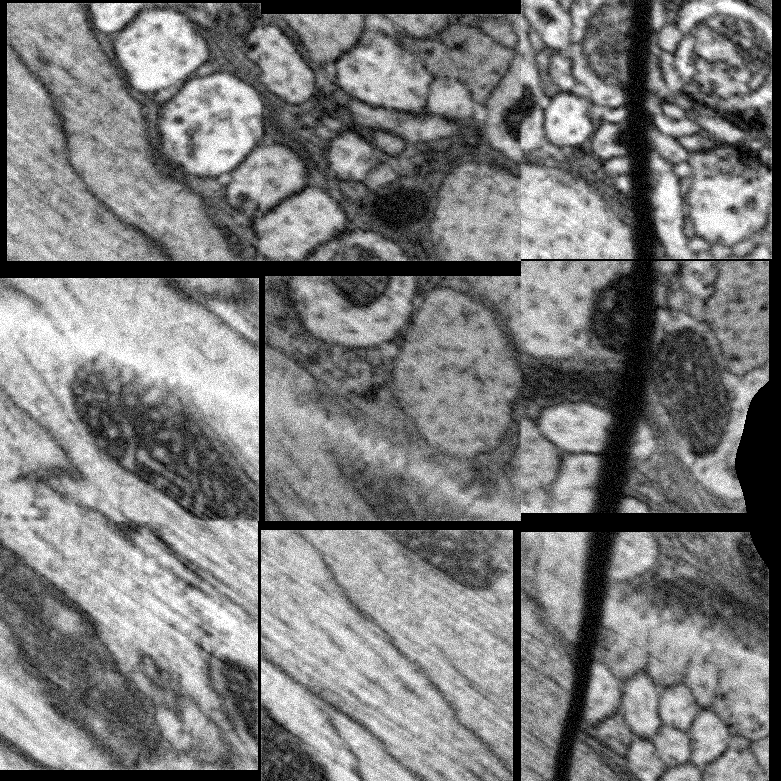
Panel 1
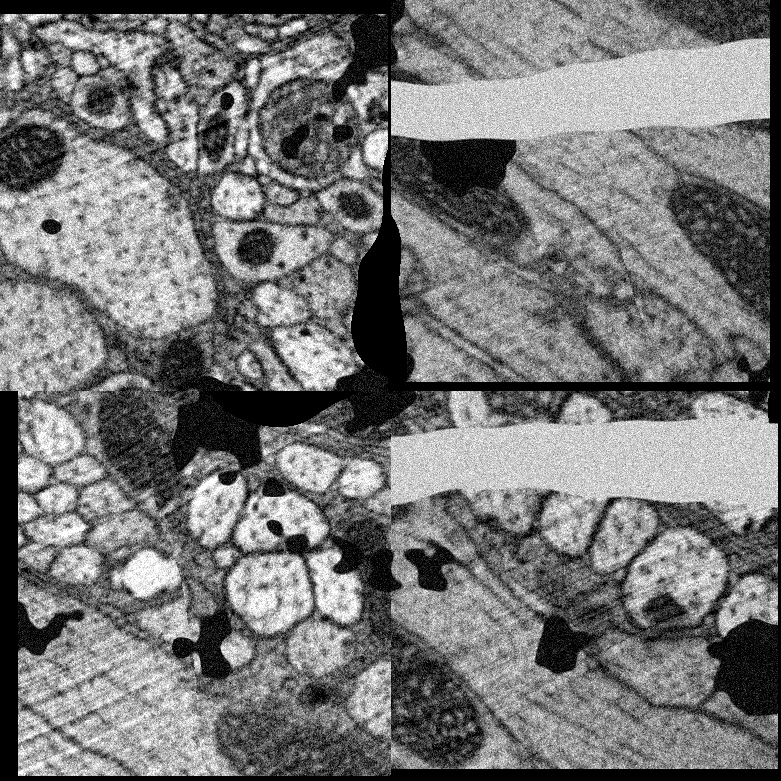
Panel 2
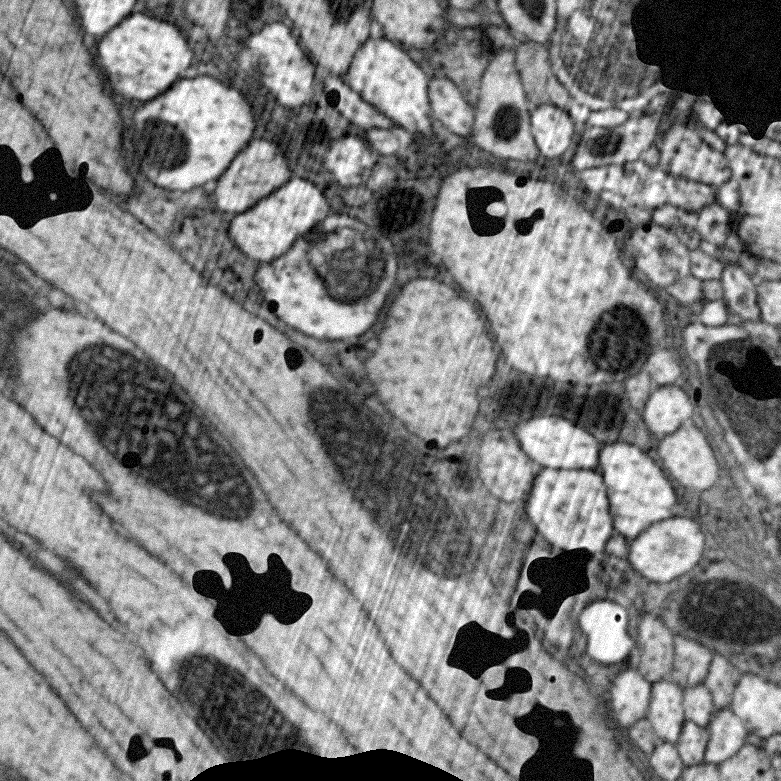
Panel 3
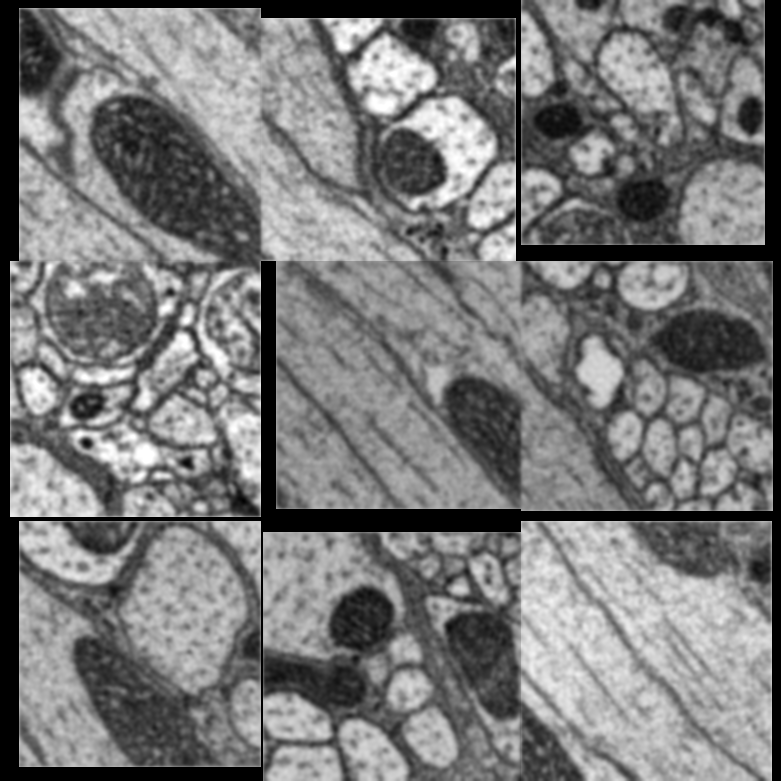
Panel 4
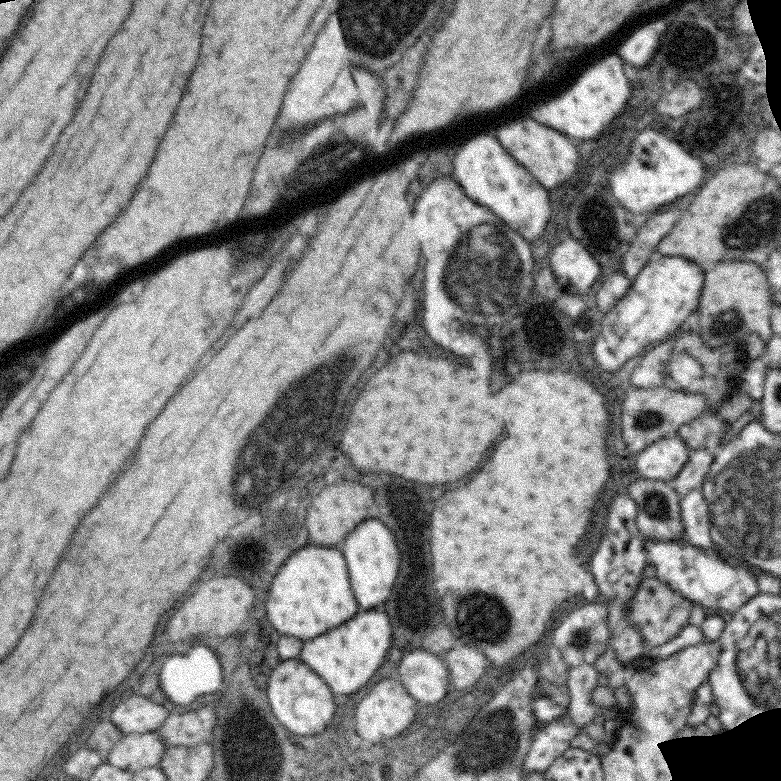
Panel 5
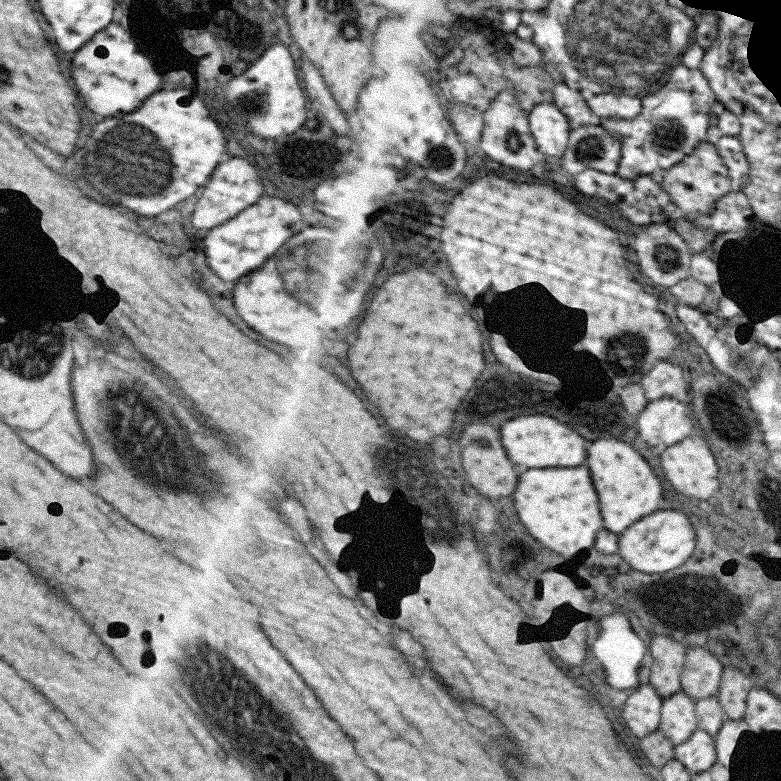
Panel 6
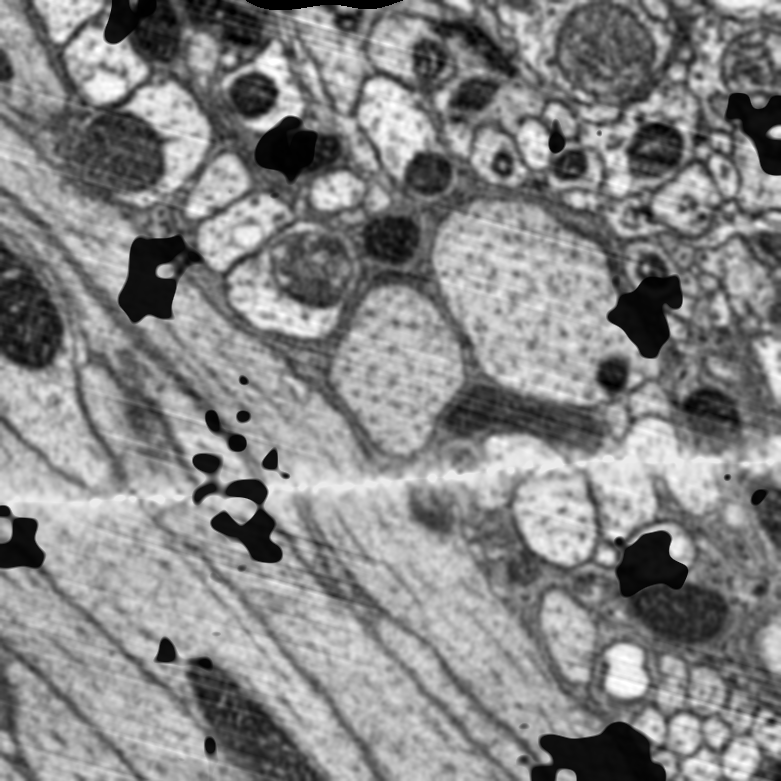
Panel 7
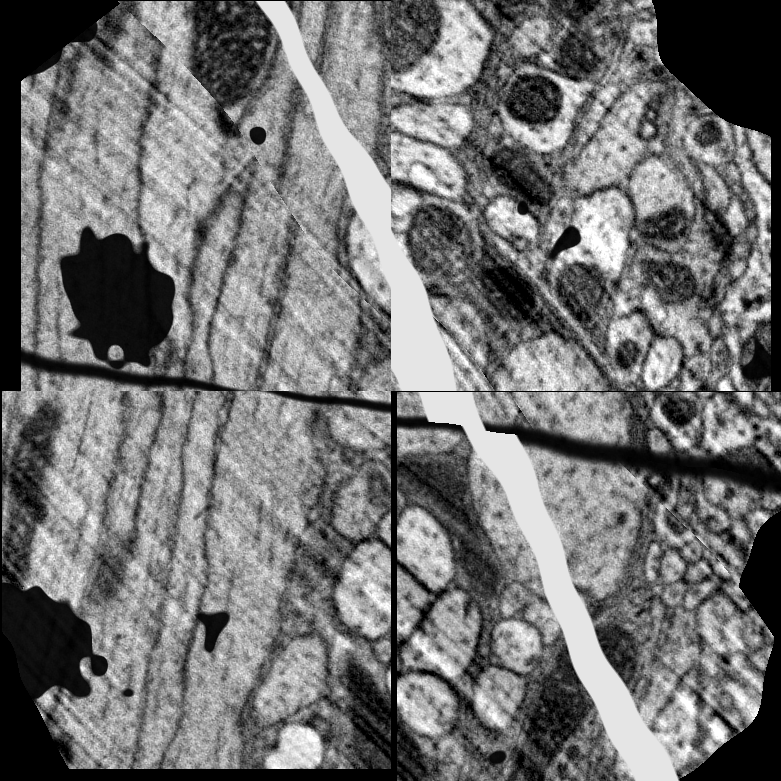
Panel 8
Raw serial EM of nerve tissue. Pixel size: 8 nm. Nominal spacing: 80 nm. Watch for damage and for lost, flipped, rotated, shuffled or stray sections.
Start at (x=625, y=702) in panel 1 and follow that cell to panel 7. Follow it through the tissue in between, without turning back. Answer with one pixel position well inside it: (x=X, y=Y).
(x=685, y=733)

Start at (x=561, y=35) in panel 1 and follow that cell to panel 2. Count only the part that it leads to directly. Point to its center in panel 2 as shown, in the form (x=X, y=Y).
(x=357, y=206)

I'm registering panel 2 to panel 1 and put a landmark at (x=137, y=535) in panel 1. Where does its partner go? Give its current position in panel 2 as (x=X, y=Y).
(x=658, y=307)

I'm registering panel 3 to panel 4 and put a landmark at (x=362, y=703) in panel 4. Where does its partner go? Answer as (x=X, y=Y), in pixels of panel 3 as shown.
(x=620, y=431)

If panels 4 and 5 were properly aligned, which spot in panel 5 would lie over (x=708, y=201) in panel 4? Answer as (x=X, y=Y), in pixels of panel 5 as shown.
(x=564, y=394)

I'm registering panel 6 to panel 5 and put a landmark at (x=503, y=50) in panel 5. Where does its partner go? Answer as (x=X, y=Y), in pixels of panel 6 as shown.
(x=72, y=217)

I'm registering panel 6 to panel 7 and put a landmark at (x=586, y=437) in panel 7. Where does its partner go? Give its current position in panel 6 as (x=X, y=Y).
(x=598, y=423)

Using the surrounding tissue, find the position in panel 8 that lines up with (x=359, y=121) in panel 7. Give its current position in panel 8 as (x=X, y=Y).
(x=582, y=198)

